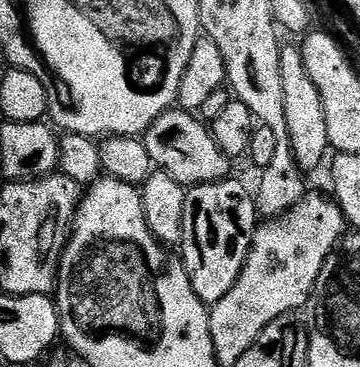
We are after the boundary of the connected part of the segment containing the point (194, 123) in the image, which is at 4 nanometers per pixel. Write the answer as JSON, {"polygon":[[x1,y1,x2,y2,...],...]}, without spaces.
{"polygon":[[179,108,168,110,142,136,152,164,164,170,186,188,202,183,223,181,229,177,231,161,213,140,211,129,197,116]]}

